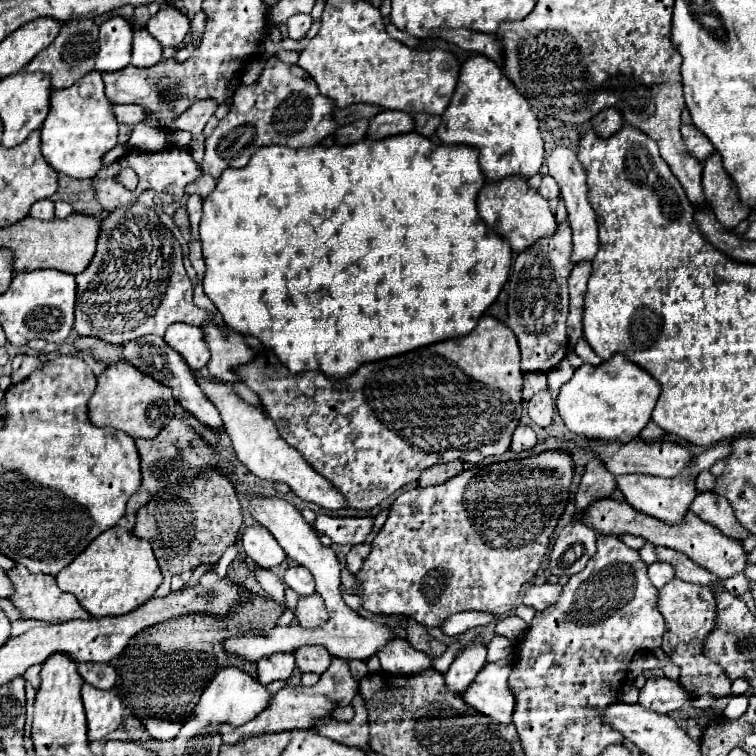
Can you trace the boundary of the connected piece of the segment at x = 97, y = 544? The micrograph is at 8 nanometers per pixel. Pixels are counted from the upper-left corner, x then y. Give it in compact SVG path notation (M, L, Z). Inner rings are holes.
M122 526L102 532L80 556L76 556L72 564L68 564L68 568L56 574L58 588L74 594L80 606L86 608L94 618L122 616L132 612L156 592L160 582L162 574L148 540L136 538Z

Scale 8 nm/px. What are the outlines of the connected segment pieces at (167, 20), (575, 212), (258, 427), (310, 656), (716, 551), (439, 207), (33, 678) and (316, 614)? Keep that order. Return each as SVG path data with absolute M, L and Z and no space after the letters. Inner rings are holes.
M166 6L150 18L146 28L162 46L180 46L190 30L190 22L178 8Z
M558 146L554 148L554 152L550 154L550 158L546 160L548 164L548 174L558 182L560 186L560 196L566 204L568 210L568 220L570 220L570 228L572 228L572 242L574 242L574 250L572 250L572 260L580 262L580 260L592 260L594 252L598 248L598 224L596 224L596 214L594 208L588 200L588 186L586 186L586 176L584 176L584 168L576 158L576 152L572 152L566 146Z
M198 378L204 394L208 396L208 400L214 402L214 406L218 408L220 416L222 416L222 424L224 424L224 432L230 436L232 446L236 450L238 460L258 478L270 480L270 482L286 482L292 492L302 498L304 502L328 508L328 510L338 510L338 508L346 508L344 498L332 488L332 484L328 484L306 460L304 456L300 456L300 452L292 446L286 444L286 440L280 438L276 424L264 416L264 410L260 406L248 406L240 400L240 396L236 398L234 392L228 386L222 386L216 380L206 380L206 378Z
M304 646L304 648L298 648L294 652L294 656L296 656L296 666L302 672L322 674L328 668L328 664L330 664L330 654L324 652L324 648L320 648L320 646Z
M610 498L610 500L596 500L596 504L592 504L592 508L588 508L588 512L584 512L584 520L588 520L588 524L592 524L600 534L630 532L630 534L642 536L650 544L666 546L676 552L682 552L692 562L696 562L698 566L702 566L708 572L712 572L720 580L732 578L736 574L744 574L744 570L748 566L748 552L742 548L742 542L728 538L716 526L700 520L694 512L688 512L688 520L684 520L684 524L678 524L676 528L672 528L672 526L664 524L662 520L644 516L642 512L638 512L636 508L632 508L626 502L616 502Z
M406 132L398 136L388 136L382 140L372 140L364 138L360 142L348 144L348 146L312 146L312 148L284 148L284 146L268 146L260 148L254 152L250 162L244 168L226 168L222 176L218 178L216 190L204 198L204 214L200 220L200 240L202 240L202 250L204 250L204 260L206 260L206 276L204 276L204 292L212 300L212 304L218 308L218 312L224 316L224 322L240 334L250 334L258 338L266 348L274 350L274 354L292 370L292 372L304 372L304 370L320 370L328 376L348 376L348 372L356 370L364 362L372 360L382 360L388 356L398 356L400 352L410 352L420 346L428 346L436 340L446 340L446 338L456 338L456 336L466 336L474 326L476 320L484 314L484 310L498 298L504 282L508 280L510 268L512 268L512 250L504 238L492 238L492 230L480 220L478 210L476 210L476 194L484 186L484 174L480 172L478 166L478 152L476 148L464 148L464 146L446 146L446 144L432 144L428 138L424 138L418 132Z
M36 664L34 666L31 666L27 669L27 671L23 674L23 678L26 682L30 683L33 688L36 690L40 686L40 671L41 671L41 665Z
M302 596L294 612L302 628L318 628L328 620L328 610L320 596Z

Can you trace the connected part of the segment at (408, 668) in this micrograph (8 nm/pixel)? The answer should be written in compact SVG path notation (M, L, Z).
M394 640L388 644L388 648L382 648L378 654L382 670L392 674L392 676L402 676L402 674L420 674L428 668L432 668L432 658L426 656L424 652L418 652L410 646L408 640Z

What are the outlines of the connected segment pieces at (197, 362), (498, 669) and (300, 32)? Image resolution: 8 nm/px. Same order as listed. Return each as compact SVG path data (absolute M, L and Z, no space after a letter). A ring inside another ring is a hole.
M172 324L172 328L168 328L164 340L176 352L182 354L182 358L188 362L188 366L192 370L202 370L210 360L210 352L208 352L208 348L204 344L200 326Z
M510 654L504 660L486 664L480 670L480 676L476 676L472 688L462 696L472 708L498 724L510 724L516 706L516 698L508 686L508 676L516 666L514 656L516 654Z
M294 14L286 20L286 26L288 26L288 36L292 40L300 40L306 36L306 32L310 30L312 26L312 20L308 14Z

